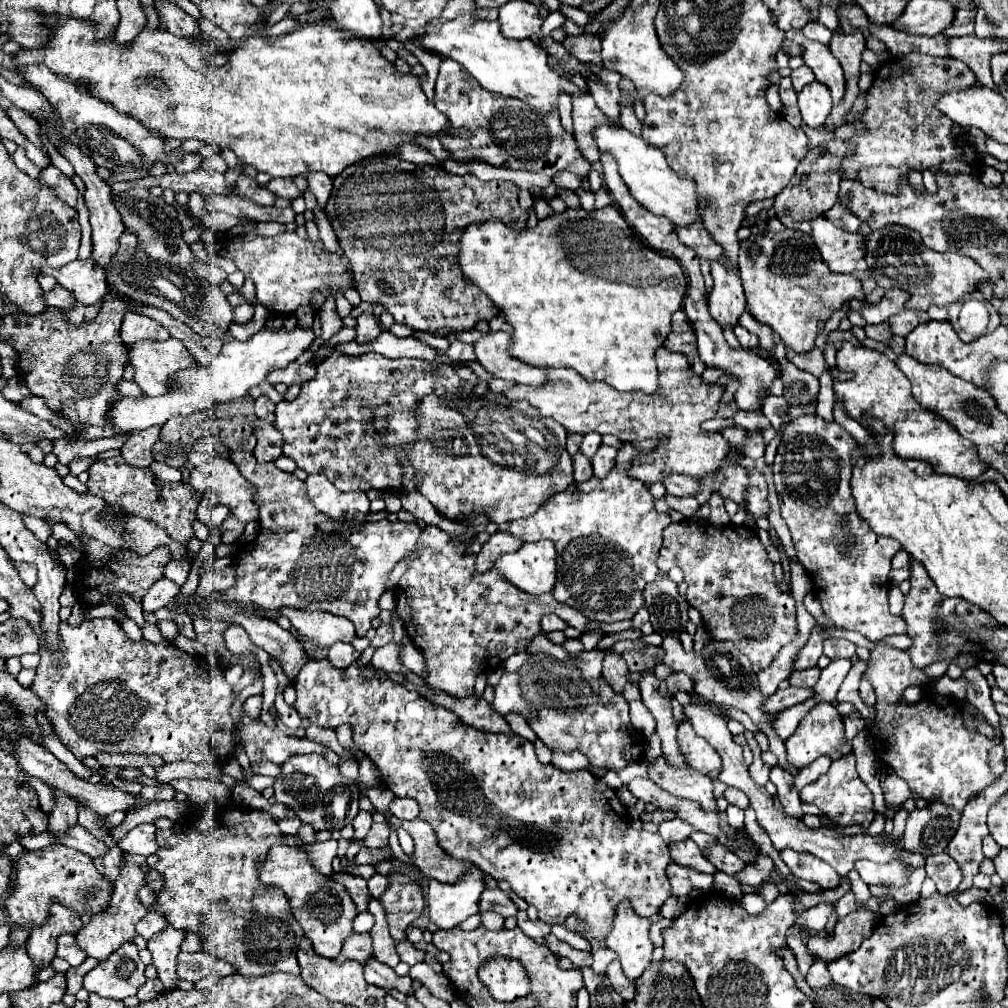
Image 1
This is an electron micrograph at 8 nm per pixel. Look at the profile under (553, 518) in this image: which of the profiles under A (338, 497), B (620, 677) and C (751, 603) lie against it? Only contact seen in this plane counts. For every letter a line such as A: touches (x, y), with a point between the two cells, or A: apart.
A: apart
B: apart
C: touches (660, 547)

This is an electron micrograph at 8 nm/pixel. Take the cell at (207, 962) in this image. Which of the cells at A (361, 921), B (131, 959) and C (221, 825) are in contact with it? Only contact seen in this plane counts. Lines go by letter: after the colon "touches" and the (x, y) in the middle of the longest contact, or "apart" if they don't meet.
A: apart
B: apart
C: touches (210, 953)

